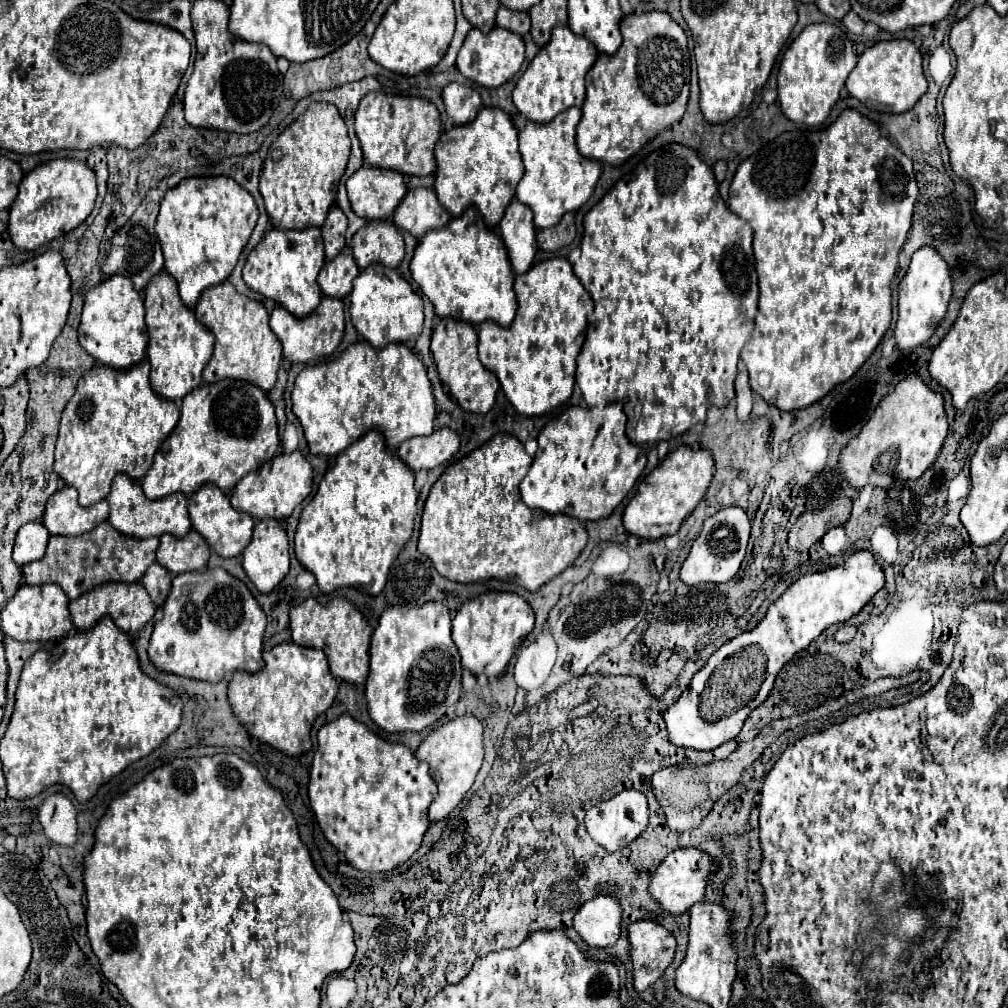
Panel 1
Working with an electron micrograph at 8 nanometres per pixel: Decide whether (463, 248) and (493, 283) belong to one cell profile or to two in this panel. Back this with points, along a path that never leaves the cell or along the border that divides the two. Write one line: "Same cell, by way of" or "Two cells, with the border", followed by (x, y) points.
Same cell, by way of (486, 268), (495, 278)

